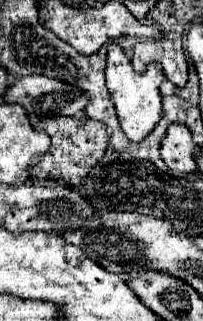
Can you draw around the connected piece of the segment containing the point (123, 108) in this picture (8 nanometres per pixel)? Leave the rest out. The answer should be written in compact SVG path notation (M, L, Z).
M110 43L108 45L106 87L110 89L110 95L112 95L112 101L116 105L116 113L118 113L122 131L126 133L128 139L142 141L154 129L154 125L160 121L160 117L162 117L162 101L160 101L158 87L160 87L162 79L164 79L162 65L150 63L144 73L136 73L132 69L128 57L124 55L122 47L118 43Z

